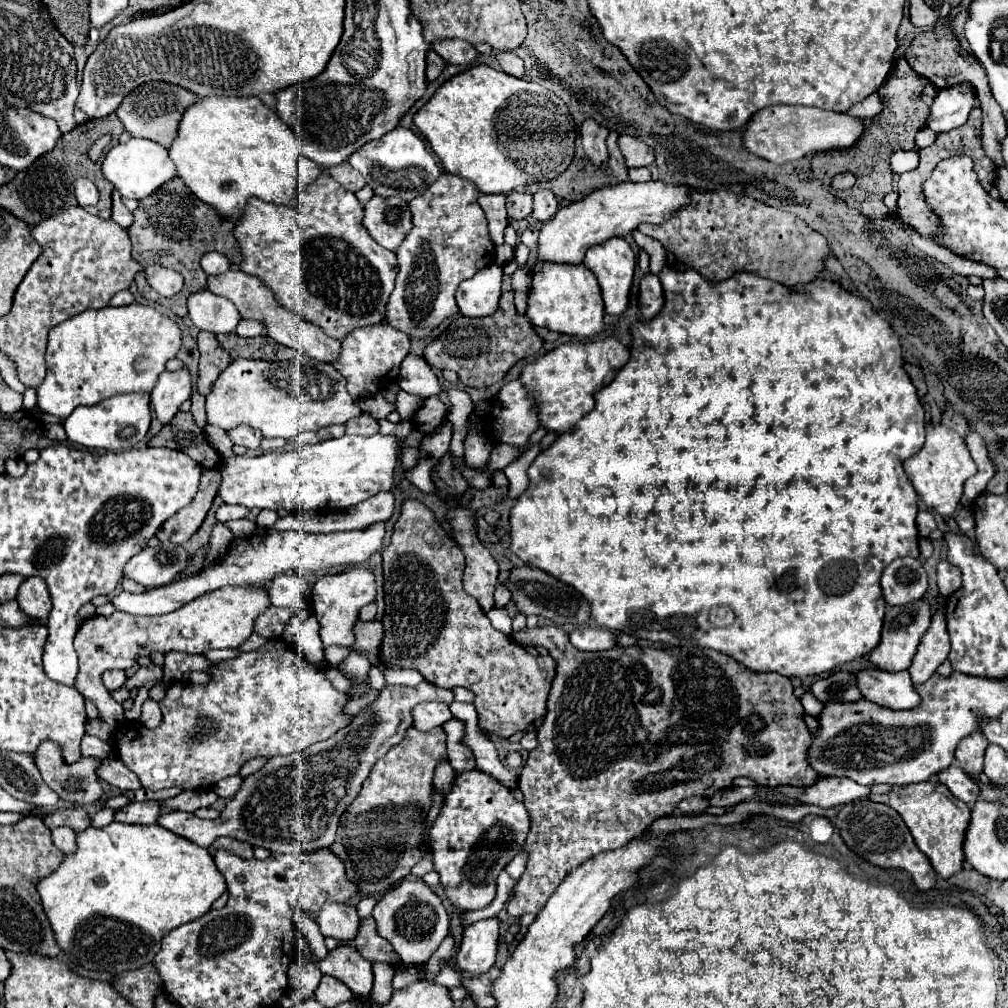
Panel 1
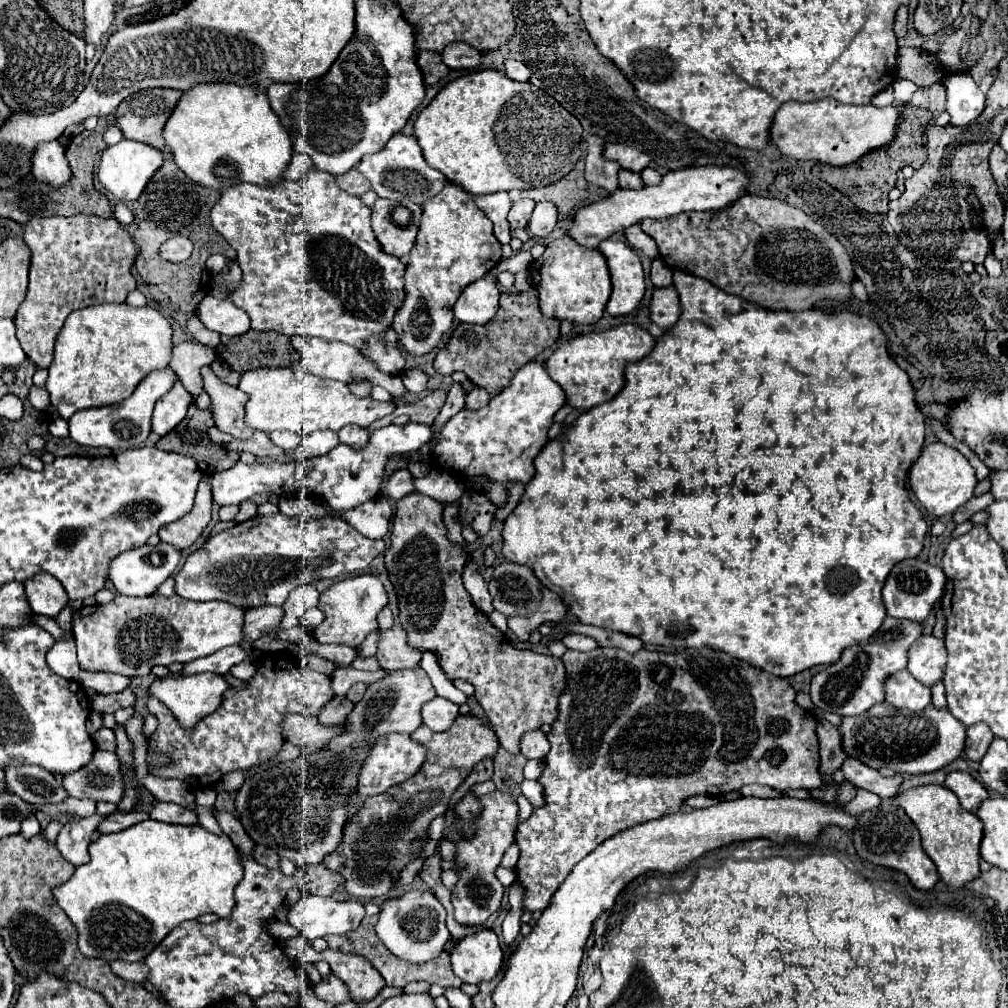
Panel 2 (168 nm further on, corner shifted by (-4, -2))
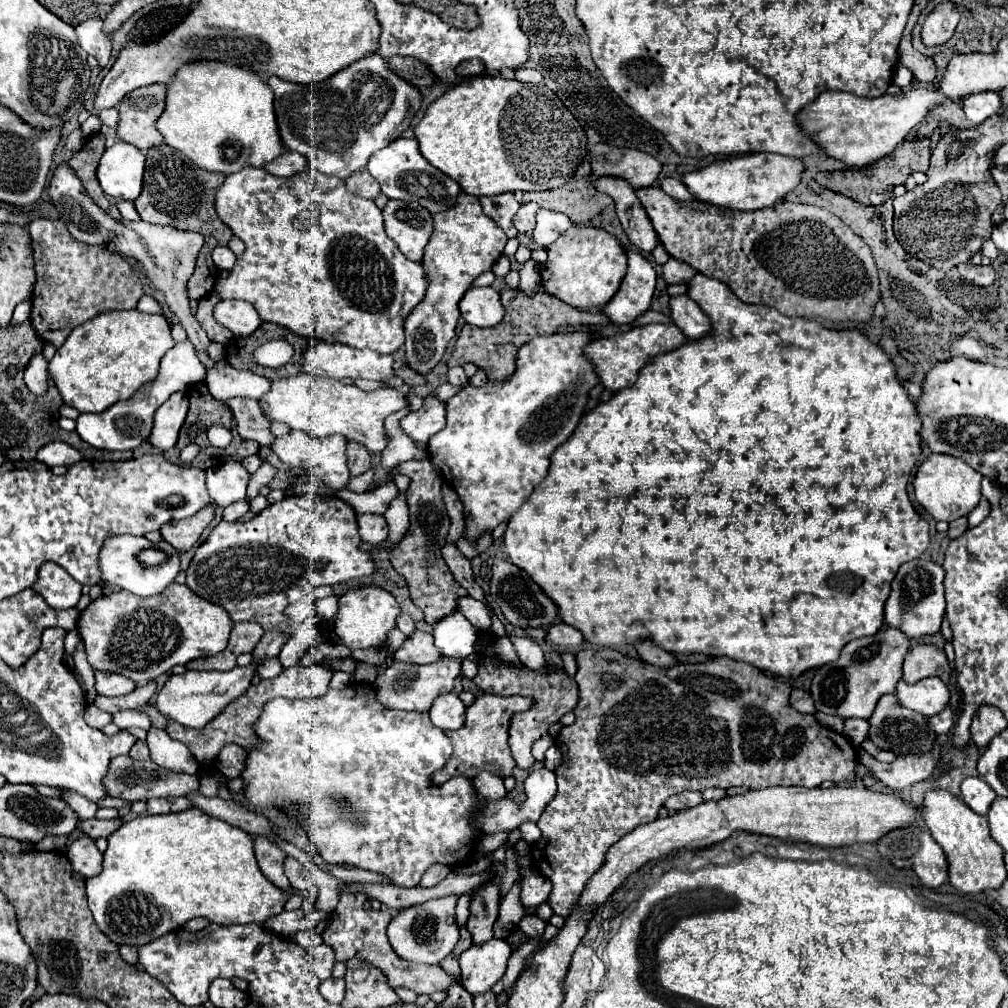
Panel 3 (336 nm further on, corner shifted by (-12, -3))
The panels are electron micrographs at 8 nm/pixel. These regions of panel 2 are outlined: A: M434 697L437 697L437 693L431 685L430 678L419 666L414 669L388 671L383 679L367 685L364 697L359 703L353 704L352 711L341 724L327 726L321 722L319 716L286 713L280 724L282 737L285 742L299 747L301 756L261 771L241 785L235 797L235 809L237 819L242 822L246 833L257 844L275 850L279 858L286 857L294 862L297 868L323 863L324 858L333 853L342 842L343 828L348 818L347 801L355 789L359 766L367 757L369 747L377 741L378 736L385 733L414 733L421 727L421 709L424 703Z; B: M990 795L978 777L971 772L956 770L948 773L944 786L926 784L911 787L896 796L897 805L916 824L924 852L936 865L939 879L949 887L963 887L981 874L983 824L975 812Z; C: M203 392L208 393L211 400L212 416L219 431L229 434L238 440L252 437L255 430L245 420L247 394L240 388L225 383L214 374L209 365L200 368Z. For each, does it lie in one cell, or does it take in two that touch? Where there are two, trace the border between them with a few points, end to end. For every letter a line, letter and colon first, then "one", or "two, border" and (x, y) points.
A: two, border (346, 721), (346, 730), (343, 733), (335, 736), (316, 752), (301, 756)
B: two, border (944, 786), (955, 795), (962, 807), (974, 812)
C: one

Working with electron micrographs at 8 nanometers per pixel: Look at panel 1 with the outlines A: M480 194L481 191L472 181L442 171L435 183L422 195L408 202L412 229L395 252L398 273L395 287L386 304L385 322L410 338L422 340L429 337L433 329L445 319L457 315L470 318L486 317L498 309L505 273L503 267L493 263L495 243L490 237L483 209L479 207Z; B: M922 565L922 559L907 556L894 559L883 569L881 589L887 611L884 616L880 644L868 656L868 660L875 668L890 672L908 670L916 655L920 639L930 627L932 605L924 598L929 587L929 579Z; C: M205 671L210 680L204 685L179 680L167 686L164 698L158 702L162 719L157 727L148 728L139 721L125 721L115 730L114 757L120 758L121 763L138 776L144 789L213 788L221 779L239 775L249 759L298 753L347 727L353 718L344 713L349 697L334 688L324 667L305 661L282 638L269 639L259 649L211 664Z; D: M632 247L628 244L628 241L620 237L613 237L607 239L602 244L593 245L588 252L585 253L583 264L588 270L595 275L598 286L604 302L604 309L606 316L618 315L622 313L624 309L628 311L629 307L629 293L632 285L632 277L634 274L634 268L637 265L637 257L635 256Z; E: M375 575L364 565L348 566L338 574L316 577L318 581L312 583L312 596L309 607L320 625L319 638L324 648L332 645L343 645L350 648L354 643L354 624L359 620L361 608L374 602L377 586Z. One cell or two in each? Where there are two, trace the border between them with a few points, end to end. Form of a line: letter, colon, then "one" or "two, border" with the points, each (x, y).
A: two, border (492, 261), (466, 278), (455, 290), (454, 298), (459, 314)
B: two, border (923, 597), (905, 604), (887, 606)
C: one
D: one
E: one

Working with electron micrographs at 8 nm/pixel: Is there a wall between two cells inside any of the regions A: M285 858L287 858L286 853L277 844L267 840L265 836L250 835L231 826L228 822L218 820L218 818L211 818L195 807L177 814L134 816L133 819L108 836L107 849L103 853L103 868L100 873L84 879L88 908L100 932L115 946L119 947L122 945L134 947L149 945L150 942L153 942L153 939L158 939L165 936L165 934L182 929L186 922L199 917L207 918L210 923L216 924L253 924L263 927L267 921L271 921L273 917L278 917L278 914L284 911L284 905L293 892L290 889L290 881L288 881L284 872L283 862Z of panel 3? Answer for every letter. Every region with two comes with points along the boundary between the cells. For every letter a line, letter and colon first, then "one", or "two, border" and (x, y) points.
A: two, border (252, 835), (252, 849), (260, 871), (280, 890), (287, 890), (289, 887)

